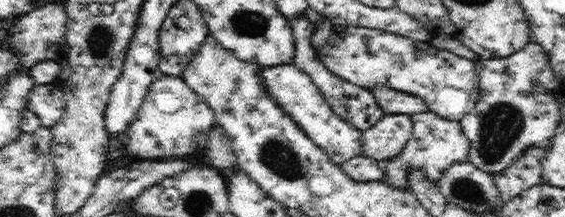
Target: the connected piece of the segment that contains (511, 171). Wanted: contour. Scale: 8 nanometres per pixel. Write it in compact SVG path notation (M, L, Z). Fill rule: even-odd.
M548 142L525 151L503 171L494 173L496 187L504 198L518 196L525 189L542 183L541 158L547 145Z

